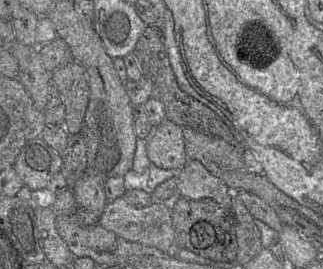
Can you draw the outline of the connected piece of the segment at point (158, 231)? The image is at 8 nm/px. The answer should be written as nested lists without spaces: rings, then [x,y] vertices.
[[[119,197],[107,203],[101,213],[99,224],[127,241],[151,246],[165,253],[168,253],[174,243],[171,209],[164,202],[152,202],[149,206],[135,208],[125,197]]]

